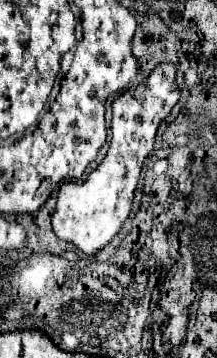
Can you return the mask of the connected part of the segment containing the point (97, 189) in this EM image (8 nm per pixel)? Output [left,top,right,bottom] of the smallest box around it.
[53,64,179,254]

